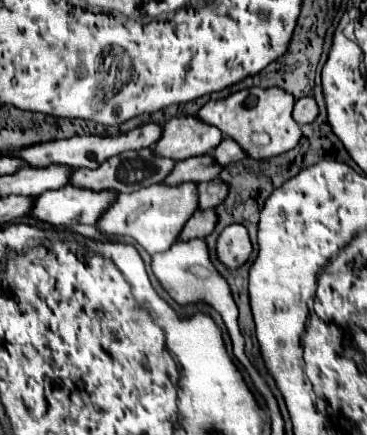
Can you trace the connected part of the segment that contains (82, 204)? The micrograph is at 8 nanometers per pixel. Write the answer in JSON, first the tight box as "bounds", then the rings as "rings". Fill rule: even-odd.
{"bounds":[30,186,118,226],"rings":[[[64,186],[40,194],[30,214],[52,226],[96,224],[116,196],[118,192],[88,192],[86,188]]]}

